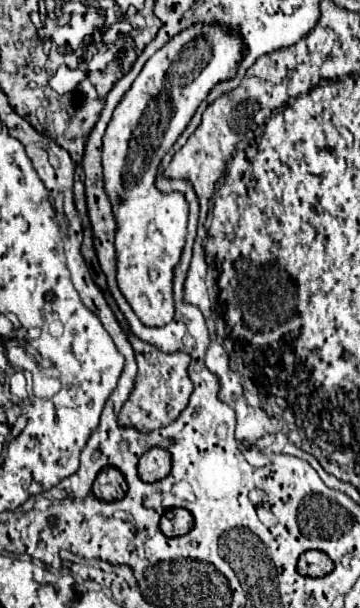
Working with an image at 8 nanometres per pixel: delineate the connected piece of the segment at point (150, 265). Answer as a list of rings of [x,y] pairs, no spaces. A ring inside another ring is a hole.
[[[193,23],[179,35],[171,37],[143,67],[123,101],[117,105],[113,119],[103,137],[103,173],[105,191],[111,199],[113,213],[117,217],[117,283],[135,315],[149,327],[167,325],[173,319],[173,271],[179,263],[187,237],[189,203],[181,191],[163,193],[155,187],[157,167],[163,155],[173,147],[177,137],[187,127],[189,119],[211,93],[211,89],[237,75],[239,63],[247,53],[241,35],[235,25],[207,25]],[[197,35],[209,37],[213,45],[213,57],[199,73],[189,77],[191,81],[173,81],[171,63],[179,55],[185,43]]]

